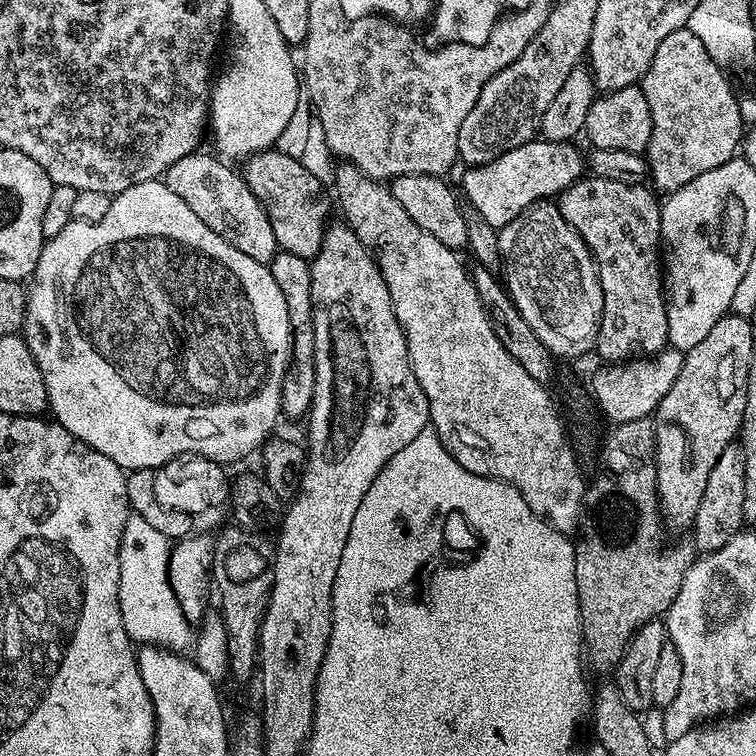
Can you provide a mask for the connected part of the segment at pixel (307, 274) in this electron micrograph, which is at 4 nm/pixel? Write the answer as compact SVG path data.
M277 251L270 265L274 282L286 298L292 326L292 358L288 370L288 379L284 385L285 417L303 421L312 410L314 384L316 382L316 358L314 356L314 326L312 325L312 266L309 261L298 258L298 254Z

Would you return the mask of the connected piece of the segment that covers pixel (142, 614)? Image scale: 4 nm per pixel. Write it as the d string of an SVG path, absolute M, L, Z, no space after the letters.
M129 515L120 547L120 585L118 602L126 634L140 646L155 646L183 653L192 644L193 625L184 617L182 606L172 589L170 557L173 545L154 526L138 515Z

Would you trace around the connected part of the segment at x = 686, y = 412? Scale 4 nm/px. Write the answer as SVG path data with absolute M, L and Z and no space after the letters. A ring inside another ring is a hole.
M729 314L723 316L721 320L714 326L714 330L710 330L710 334L706 334L706 338L702 338L702 342L698 342L698 346L694 346L694 350L690 350L684 357L684 366L674 386L666 394L666 398L660 403L658 409L658 417L660 416L660 424L655 425L656 430L656 485L660 490L660 506L664 513L665 521L669 525L672 524L676 528L684 528L693 523L698 514L698 506L702 502L702 496L706 494L706 484L710 482L710 472L714 470L714 466L726 449L733 447L732 440L741 435L744 427L744 411L746 410L746 398L748 397L748 379L750 378L750 366L754 363L752 356L752 323L753 321L746 316L738 316Z

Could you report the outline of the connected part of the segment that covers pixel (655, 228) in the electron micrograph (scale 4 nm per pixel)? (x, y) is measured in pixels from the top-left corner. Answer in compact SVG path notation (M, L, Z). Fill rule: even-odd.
M591 174L576 180L558 197L562 218L584 239L600 271L604 317L595 351L600 352L604 362L639 361L669 347L660 206L661 201L651 187L613 182Z

